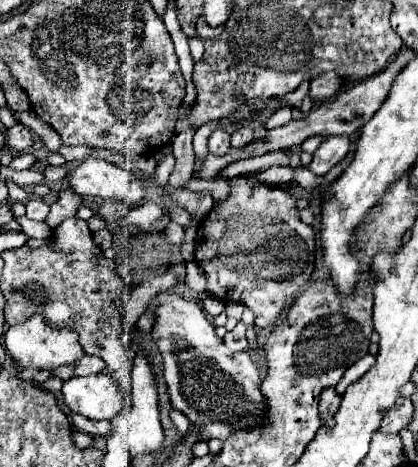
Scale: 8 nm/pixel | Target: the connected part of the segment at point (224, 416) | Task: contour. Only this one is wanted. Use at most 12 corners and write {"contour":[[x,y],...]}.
{"contour":[[163,292],[153,338],[199,440],[263,428],[251,350],[201,304]]}

